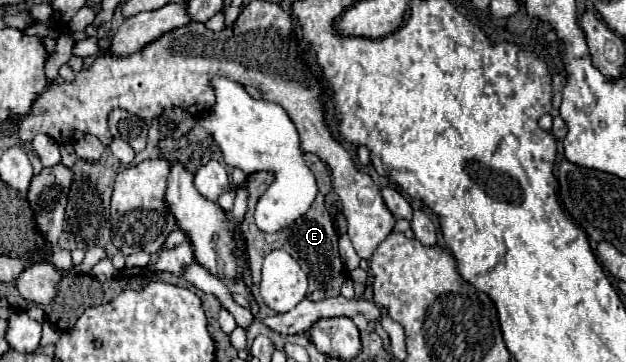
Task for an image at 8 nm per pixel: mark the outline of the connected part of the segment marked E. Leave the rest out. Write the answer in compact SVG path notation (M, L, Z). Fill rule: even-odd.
M305 154L305 162L311 168L311 172L315 174L317 186L319 186L317 198L311 204L309 212L303 214L293 226L283 228L277 234L263 234L263 230L259 230L257 224L255 224L255 220L253 220L253 210L255 210L255 204L261 198L261 194L273 182L273 174L271 172L257 172L257 174L249 176L249 210L245 214L241 230L243 230L245 242L247 242L247 254L249 254L249 268L251 268L251 274L253 274L253 286L257 286L259 280L261 280L261 262L263 262L265 254L269 254L271 250L281 248L281 250L287 250L299 262L299 266L303 268L303 272L307 272L307 276L309 276L307 298L309 300L325 300L325 298L341 294L341 286L343 286L343 282L347 278L347 272L345 272L345 266L343 266L343 262L339 258L339 250L337 250L337 238L339 238L339 234L335 230L333 216L325 208L325 196L331 190L329 168L315 154Z

